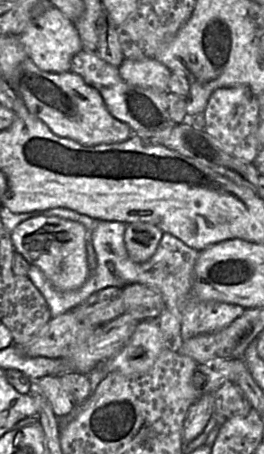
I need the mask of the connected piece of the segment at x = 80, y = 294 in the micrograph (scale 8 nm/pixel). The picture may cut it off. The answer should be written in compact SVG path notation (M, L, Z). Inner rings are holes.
M99 221L90 231L91 242L97 257L97 266L91 271L85 283L75 290L60 290L53 286L44 273L34 265L28 269L28 278L46 300L51 317L57 317L72 310L92 294L107 287L121 287L141 284L157 289L167 306L175 315L180 315L181 341L194 336L219 331L230 325L246 311L244 307L224 302L200 301L193 296L194 270L200 255L197 251L170 233L164 233L154 255L143 263L133 262L124 244L126 224L118 221Z

